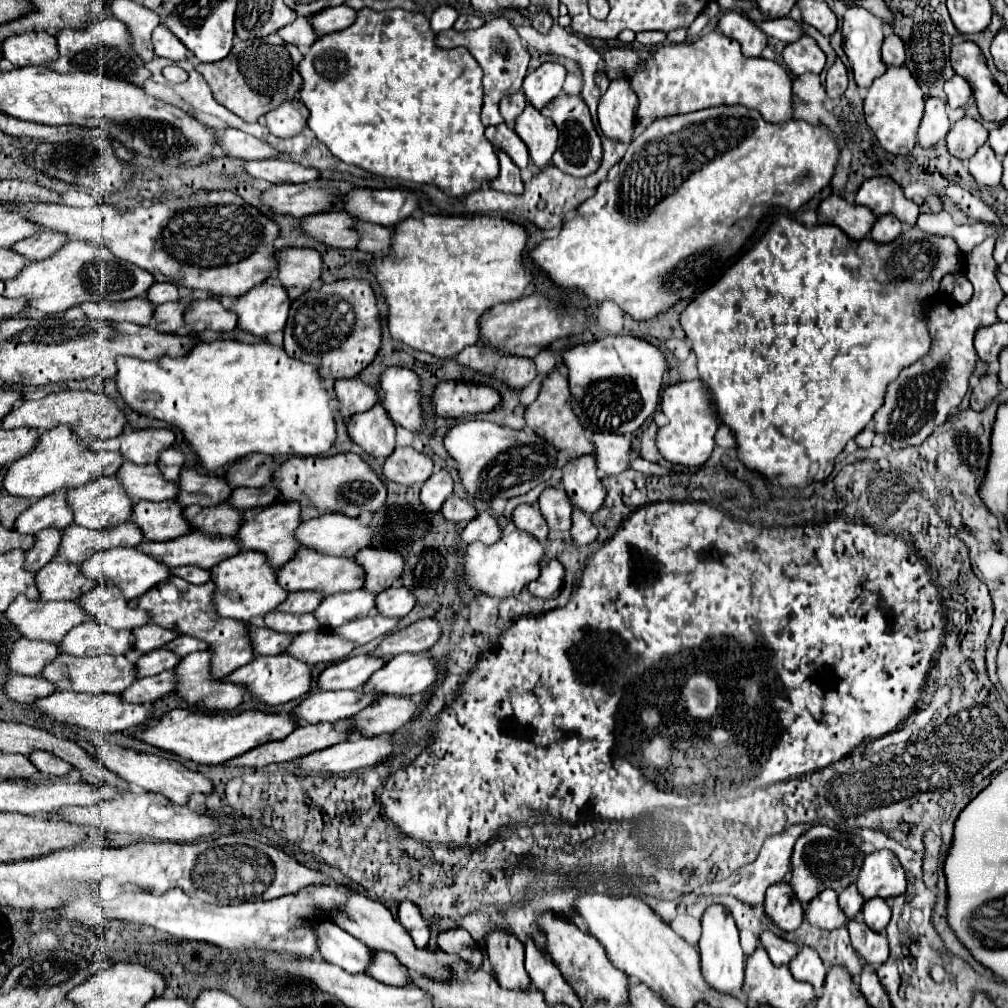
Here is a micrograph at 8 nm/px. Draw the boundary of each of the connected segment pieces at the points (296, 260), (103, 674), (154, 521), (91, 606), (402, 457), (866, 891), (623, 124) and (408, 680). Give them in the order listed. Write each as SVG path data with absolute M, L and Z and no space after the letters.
M283 248L277 254L277 278L295 300L321 278L321 256L311 248Z
M57 654L53 662L49 662L41 678L49 680L55 684L57 690L61 692L87 692L87 694L121 694L125 688L131 686L131 682L137 678L135 674L135 664L131 664L125 656L65 656Z
M175 500L167 502L137 502L133 508L133 524L143 532L145 540L165 542L189 534L189 524L181 514L181 506Z
M97 584L85 596L77 598L77 604L97 622L115 630L133 630L149 622L143 610L127 606L123 594L109 584Z
M399 446L383 464L383 476L391 482L413 486L423 484L433 474L433 462L411 446Z
M889 850L873 852L865 858L857 888L865 900L895 898L905 892L905 872L897 856Z
M613 80L599 100L599 126L603 134L615 142L629 144L635 128L637 104L639 100L629 80Z
M401 654L391 658L371 680L363 684L363 692L413 696L429 690L437 682L437 662L425 654Z

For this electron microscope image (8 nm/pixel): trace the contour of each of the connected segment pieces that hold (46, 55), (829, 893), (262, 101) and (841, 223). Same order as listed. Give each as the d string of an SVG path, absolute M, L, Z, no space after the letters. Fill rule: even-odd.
M27 32L21 36L11 36L3 44L5 58L13 66L31 66L57 60L57 40L47 32Z
M829 888L823 890L817 898L813 898L807 904L805 920L817 928L823 928L823 930L833 930L847 922L845 914L841 912L841 908L837 904L837 894Z
M277 34L259 40L235 40L233 50L221 62L199 64L197 72L207 80L213 90L215 100L243 118L245 122L257 122L261 116L279 108L285 100L293 100L301 90L301 74L299 62L303 54L297 46L285 44Z
M829 196L819 204L819 224L839 226L851 240L863 240L875 224L875 216L865 206L849 204L841 196Z

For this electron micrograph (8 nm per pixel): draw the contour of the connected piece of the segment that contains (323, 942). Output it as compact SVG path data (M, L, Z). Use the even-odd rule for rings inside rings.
M315 920L311 924L313 934L319 940L319 956L351 974L365 972L371 962L371 950L343 928L329 920Z

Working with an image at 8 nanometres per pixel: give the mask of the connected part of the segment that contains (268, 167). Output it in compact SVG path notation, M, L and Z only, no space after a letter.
M281 158L245 162L245 170L253 178L263 178L271 184L301 184L319 178L319 172L315 168L305 168L301 164L295 164L291 160L281 160Z

